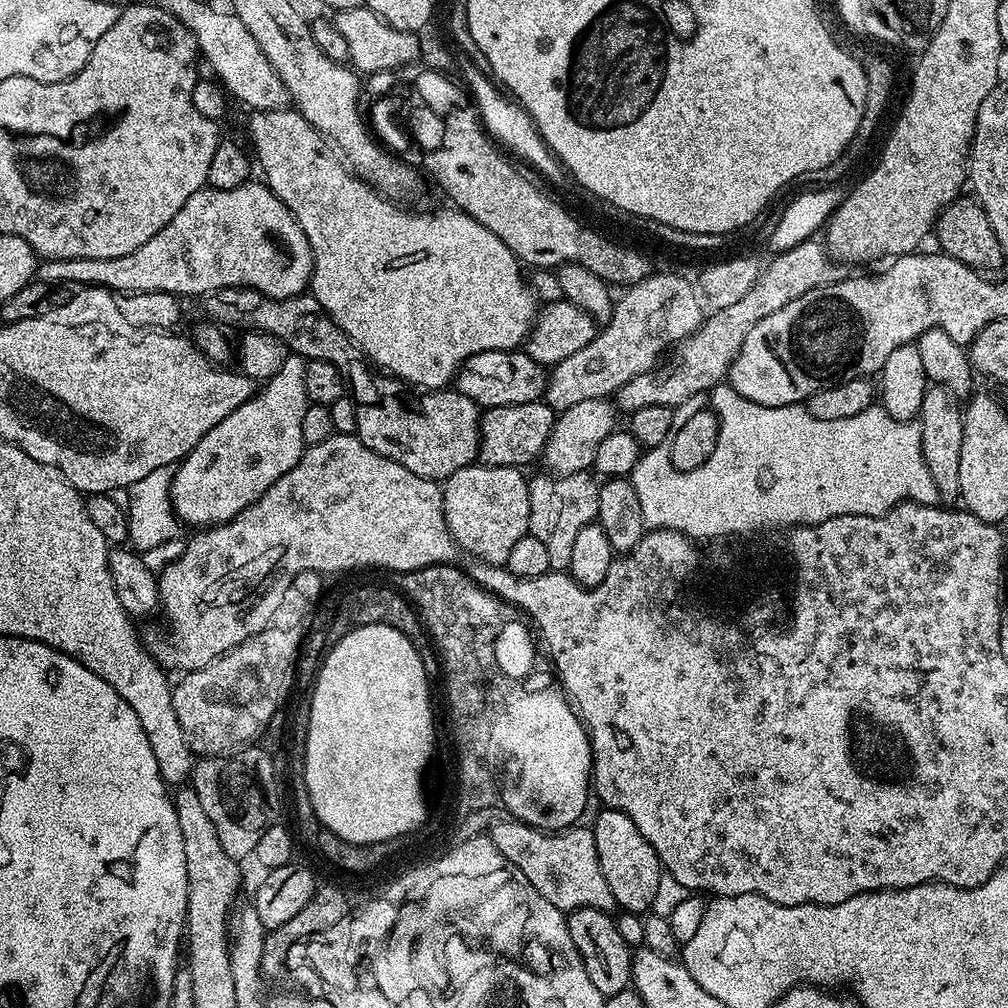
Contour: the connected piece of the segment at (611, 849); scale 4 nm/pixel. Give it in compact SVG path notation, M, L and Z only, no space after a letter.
M604 808L596 816L596 824L591 825L594 834L594 846L598 846L598 866L602 866L602 875L614 894L617 905L628 914L644 914L651 909L654 894L662 875L662 865L654 846L642 838L638 826L630 822L625 812L613 808Z

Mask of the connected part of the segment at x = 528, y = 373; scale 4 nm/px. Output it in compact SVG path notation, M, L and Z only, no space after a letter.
M486 350L482 354L474 354L464 361L454 377L455 391L466 394L481 409L498 406L518 406L526 402L534 402L544 395L546 383L545 365L534 362L524 350Z

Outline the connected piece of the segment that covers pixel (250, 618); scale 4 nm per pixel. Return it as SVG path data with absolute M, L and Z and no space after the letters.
M334 434L326 438L326 442L318 442L305 447L302 458L262 498L258 498L246 510L242 510L233 520L227 520L225 524L205 527L197 536L188 540L188 545L180 552L177 560L172 560L164 569L159 569L158 583L160 585L160 599L162 601L162 612L172 619L172 640L156 640L150 644L152 657L155 658L165 669L184 668L185 673L195 672L198 668L210 666L220 656L224 656L234 646L246 642L254 634L258 634L266 627L269 620L280 610L282 594L294 582L294 578L300 572L348 572L351 568L389 568L392 574L408 571L416 571L430 564L447 564L455 561L458 556L456 541L448 530L448 517L444 515L444 493L441 485L435 480L426 480L418 474L410 474L406 466L398 466L390 458L370 450L355 434Z

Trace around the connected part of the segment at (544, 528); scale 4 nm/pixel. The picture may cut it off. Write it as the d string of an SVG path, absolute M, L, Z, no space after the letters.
M591 471L575 472L565 476L543 475L528 480L530 494L528 530L531 536L538 538L538 542L542 542L542 547L546 549L546 554L550 557L550 569L568 570L572 567L570 557L582 526L593 523L600 515L598 510L600 484Z

